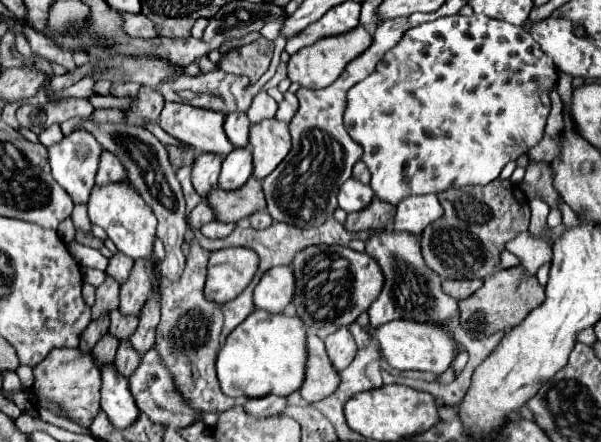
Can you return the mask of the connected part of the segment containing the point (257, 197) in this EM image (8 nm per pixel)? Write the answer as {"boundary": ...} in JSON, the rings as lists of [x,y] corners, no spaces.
{"boundary":[[[250,178],[246,186],[232,192],[224,192],[222,188],[212,190],[206,200],[214,206],[216,220],[220,222],[238,222],[246,216],[266,210],[266,196],[262,190],[262,182],[256,178]]]}

